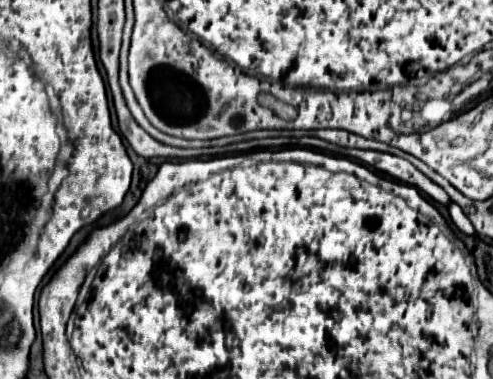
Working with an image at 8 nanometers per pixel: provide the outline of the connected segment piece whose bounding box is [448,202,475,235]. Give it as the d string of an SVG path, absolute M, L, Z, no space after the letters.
M451 202L448 206L450 217L457 228L466 235L473 235L475 233L474 227L461 207L454 202Z

